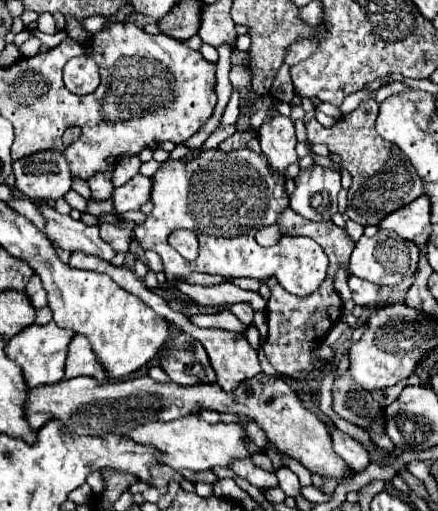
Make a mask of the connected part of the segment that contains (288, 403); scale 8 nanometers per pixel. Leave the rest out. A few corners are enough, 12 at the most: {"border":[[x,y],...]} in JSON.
{"border":[[150,376],[28,388],[34,432],[58,418],[84,436],[212,408],[248,414],[312,474],[356,476],[326,424],[284,378],[232,392]]}

